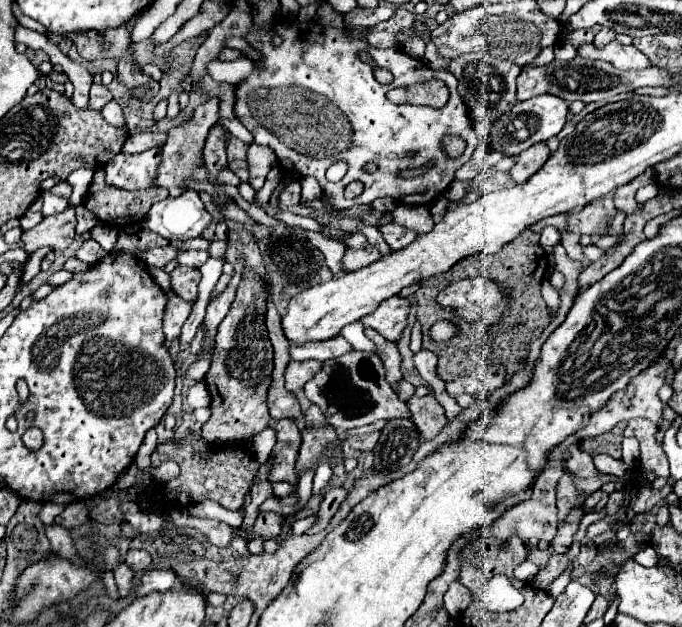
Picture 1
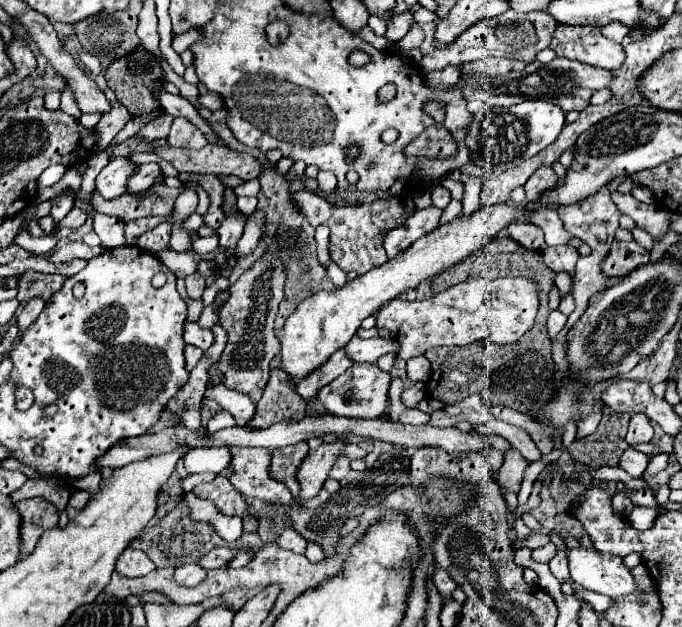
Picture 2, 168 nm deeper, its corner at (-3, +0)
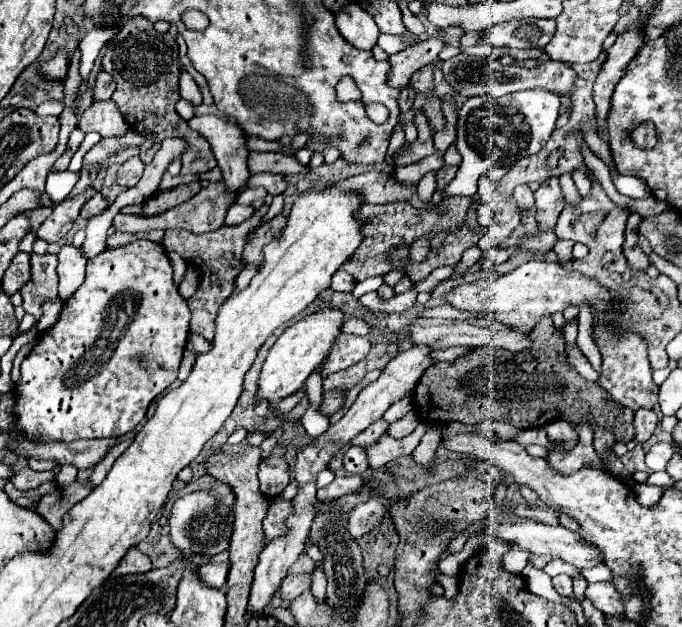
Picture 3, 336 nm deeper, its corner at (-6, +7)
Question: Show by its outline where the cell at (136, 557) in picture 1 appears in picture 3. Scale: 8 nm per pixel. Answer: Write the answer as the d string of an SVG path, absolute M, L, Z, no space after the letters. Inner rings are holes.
M136 547L128 549L128 553L122 557L118 567L112 571L112 577L124 577L124 575L134 575L134 573L146 573L152 569L150 559L140 553Z

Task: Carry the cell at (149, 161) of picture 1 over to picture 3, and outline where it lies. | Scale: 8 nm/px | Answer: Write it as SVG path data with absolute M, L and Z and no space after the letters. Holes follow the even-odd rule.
M86 189L78 197L74 199L66 199L60 205L56 205L56 209L52 211L52 215L40 225L40 229L36 231L38 239L44 239L46 243L56 243L60 241L72 227L72 223L76 221L76 217L80 215L82 205L94 195L94 189Z

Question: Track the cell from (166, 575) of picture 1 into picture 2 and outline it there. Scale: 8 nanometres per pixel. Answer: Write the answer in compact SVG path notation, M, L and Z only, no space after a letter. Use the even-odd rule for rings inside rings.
M183 564L183 566L175 568L173 578L175 578L177 584L197 586L197 584L203 582L203 578L205 578L205 568L201 568L199 564Z

